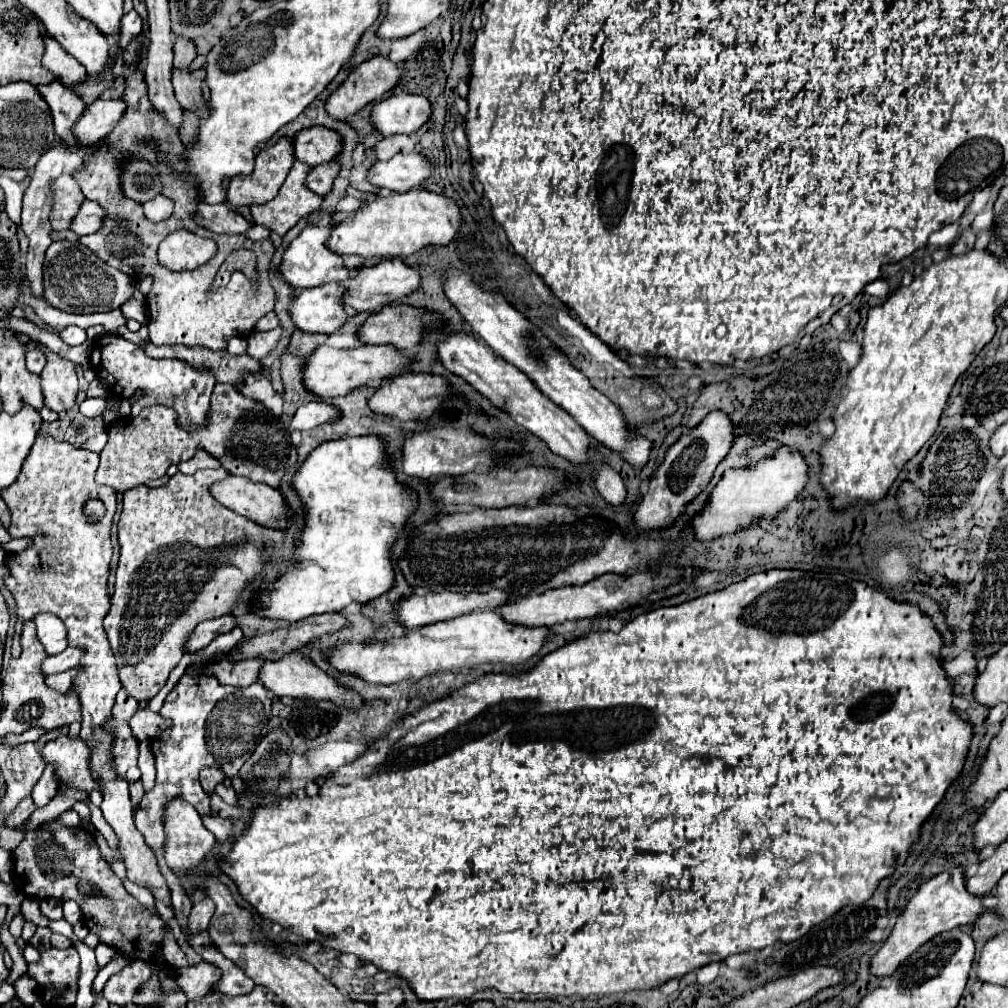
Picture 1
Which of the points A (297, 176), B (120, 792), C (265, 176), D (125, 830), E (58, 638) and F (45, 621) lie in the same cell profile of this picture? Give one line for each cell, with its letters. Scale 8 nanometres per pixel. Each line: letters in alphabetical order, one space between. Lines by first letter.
A
B D
C
E F

